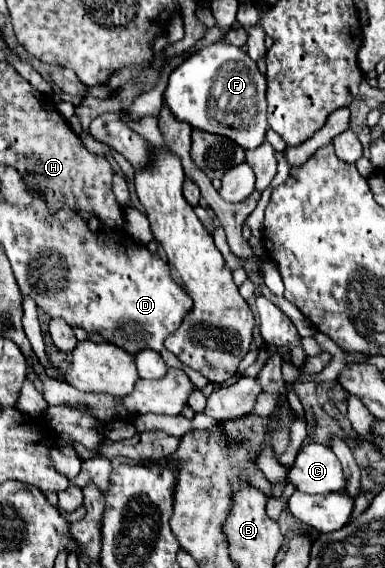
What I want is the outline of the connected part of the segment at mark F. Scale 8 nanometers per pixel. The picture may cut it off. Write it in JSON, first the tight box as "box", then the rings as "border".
{"box":[163,41,269,151],"border":[[[217,41],[189,55],[169,75],[163,97],[165,105],[175,113],[175,117],[179,117],[179,121],[187,121],[193,129],[229,137],[249,151],[265,141],[265,131],[269,127],[265,89],[267,81],[257,69],[257,63],[239,47]]]}

